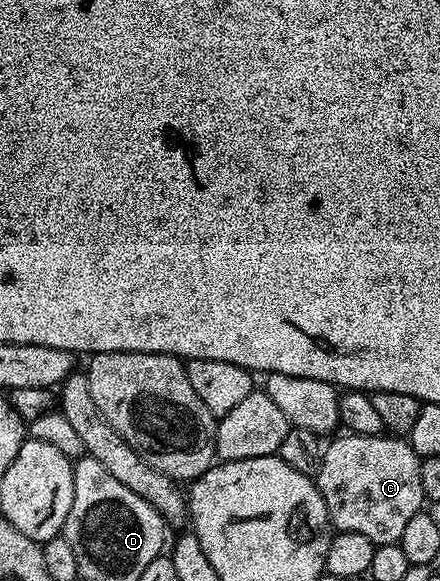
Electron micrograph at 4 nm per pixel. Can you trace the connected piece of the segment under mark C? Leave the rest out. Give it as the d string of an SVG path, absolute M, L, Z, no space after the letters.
M343 433L323 449L317 476L319 492L327 506L327 516L336 532L348 531L369 537L376 545L398 543L409 517L424 510L420 456L403 437Z

